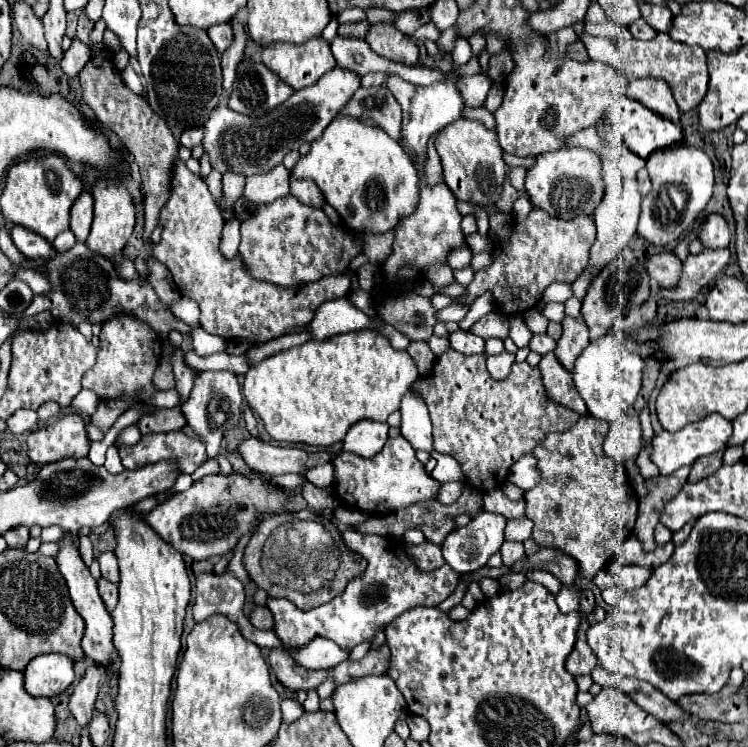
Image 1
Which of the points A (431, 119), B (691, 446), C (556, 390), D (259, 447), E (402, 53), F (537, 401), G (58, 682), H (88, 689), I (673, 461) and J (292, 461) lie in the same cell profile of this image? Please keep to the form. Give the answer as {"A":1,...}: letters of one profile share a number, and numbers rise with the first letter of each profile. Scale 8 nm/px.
{"A":1,"B":2,"C":3,"D":4,"E":5,"F":6,"G":7,"H":8,"I":2,"J":4}

